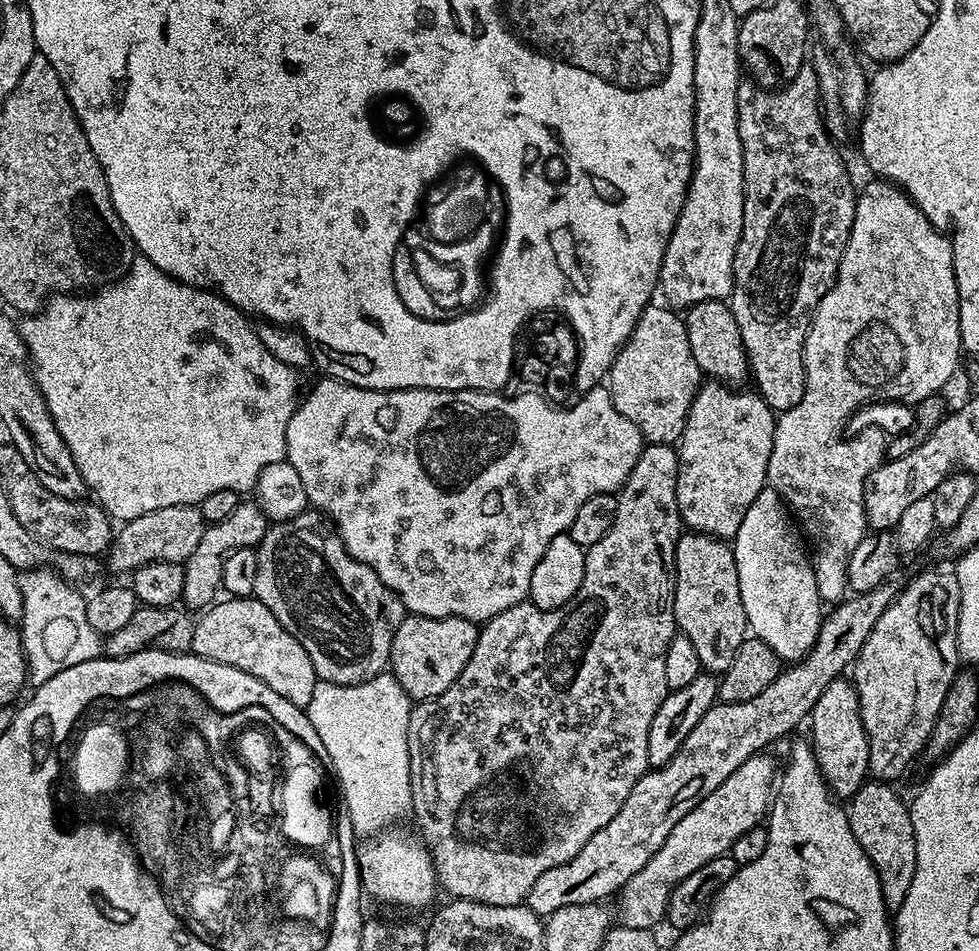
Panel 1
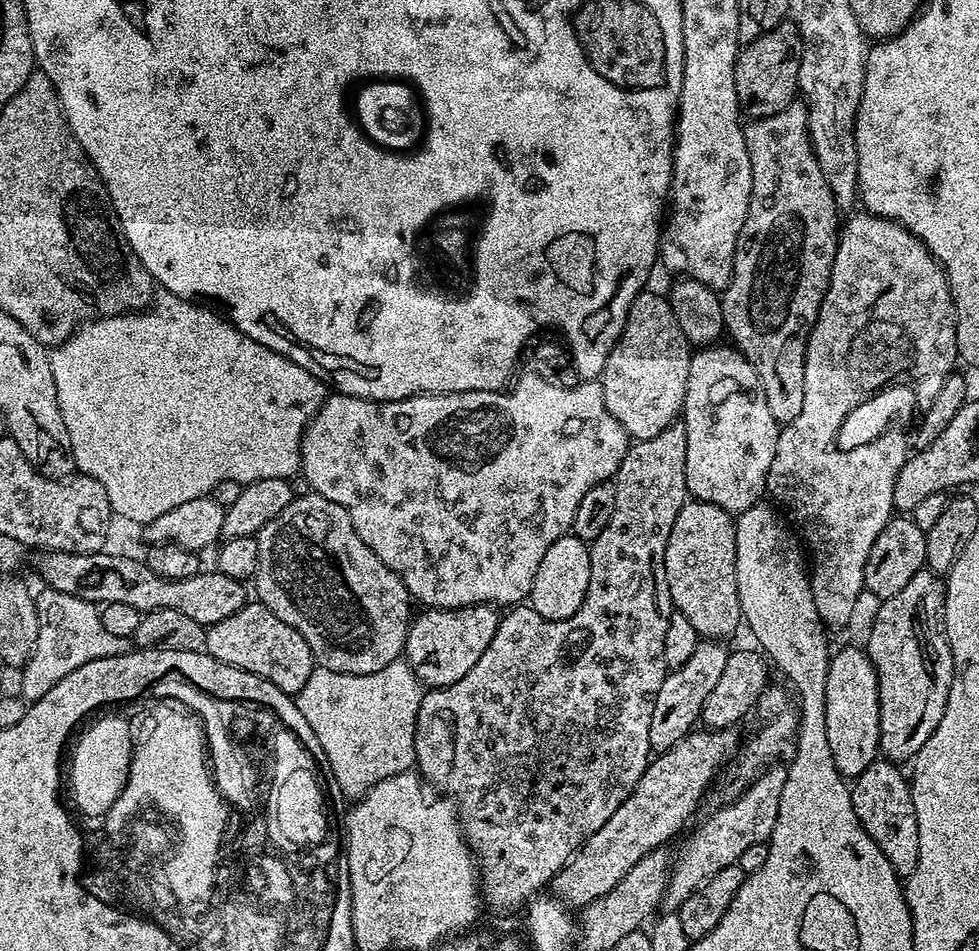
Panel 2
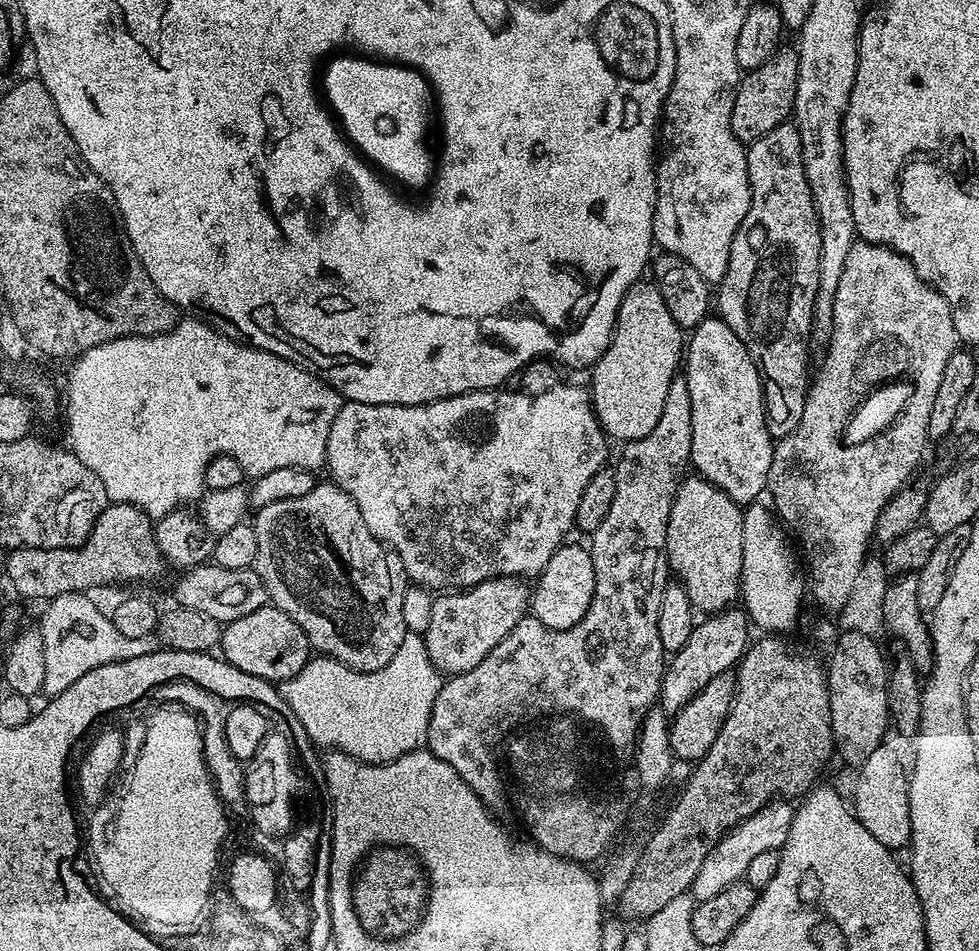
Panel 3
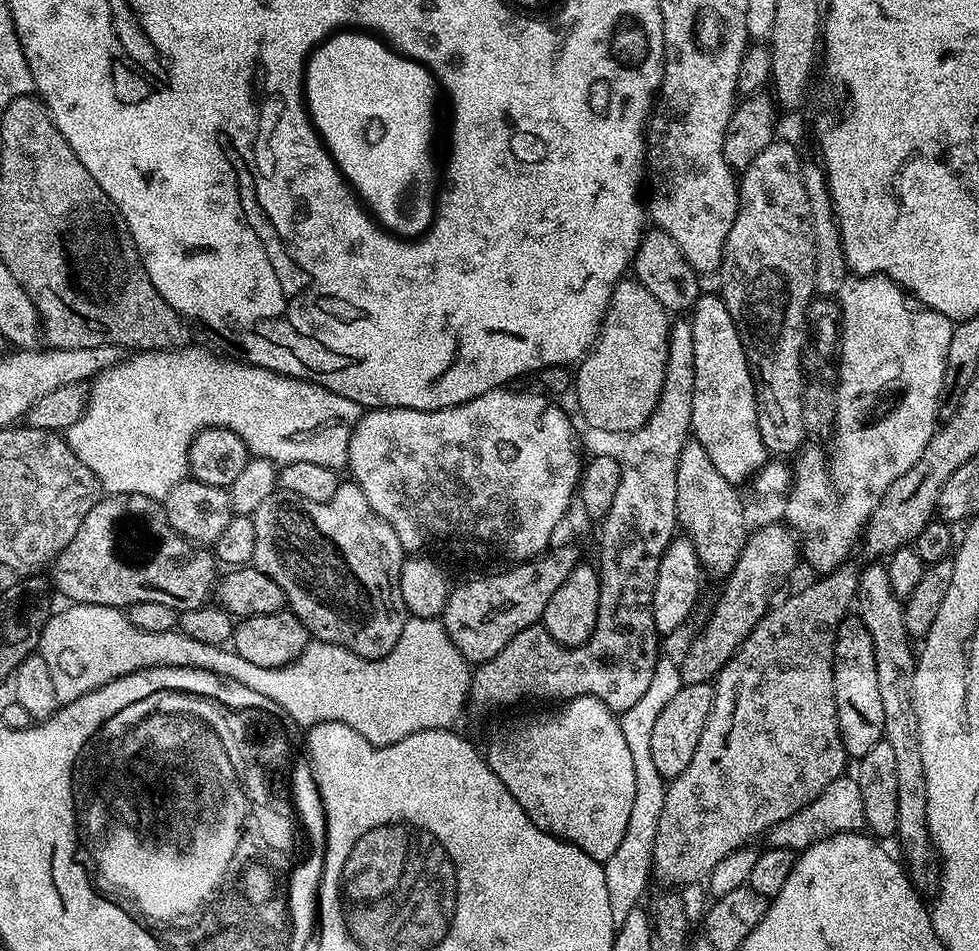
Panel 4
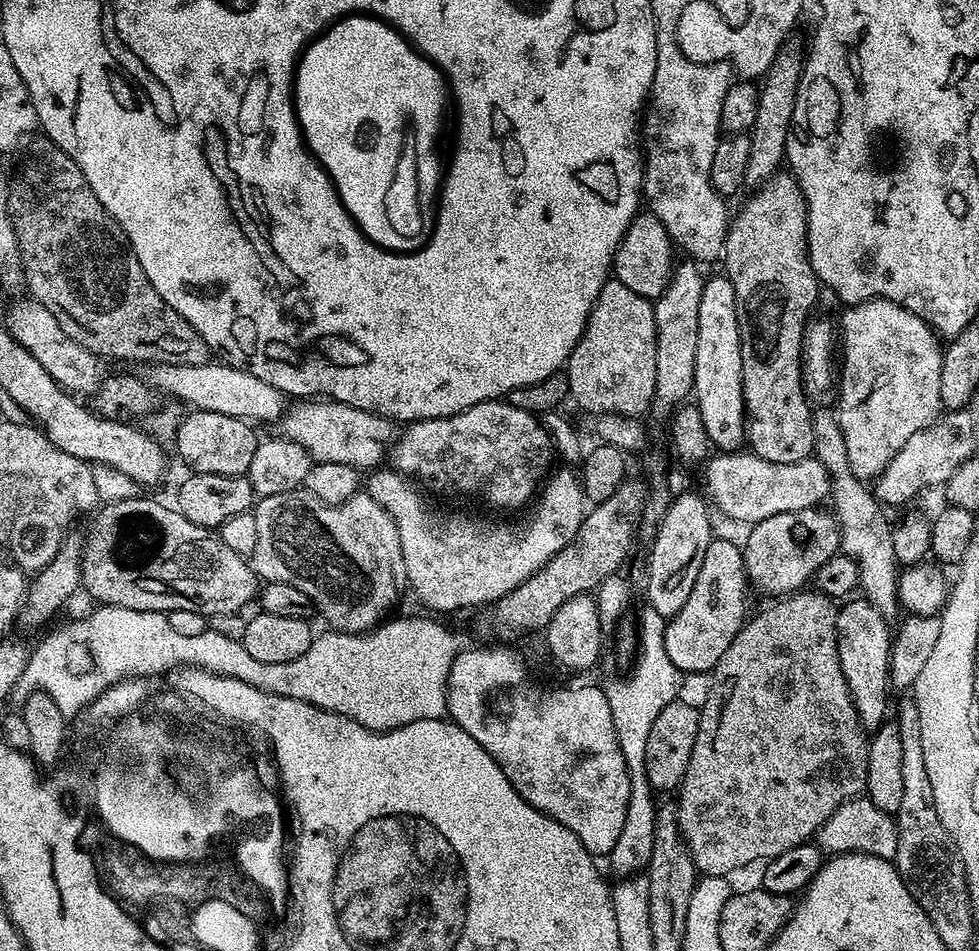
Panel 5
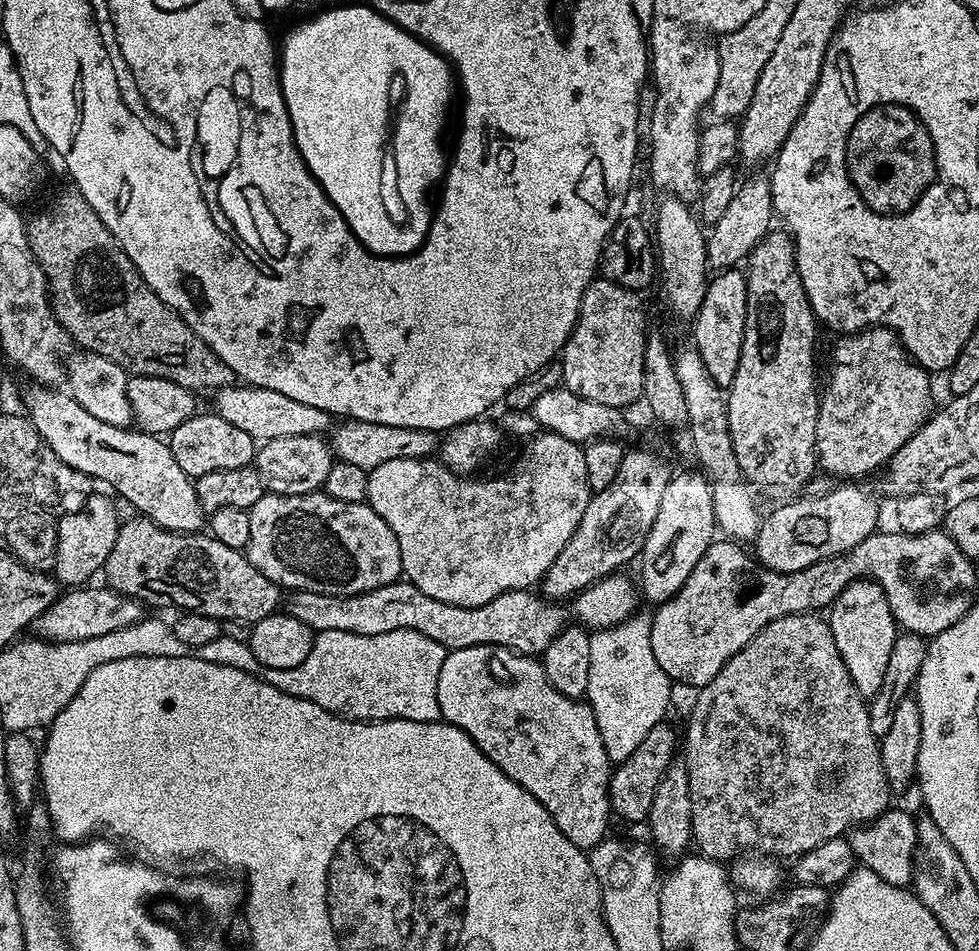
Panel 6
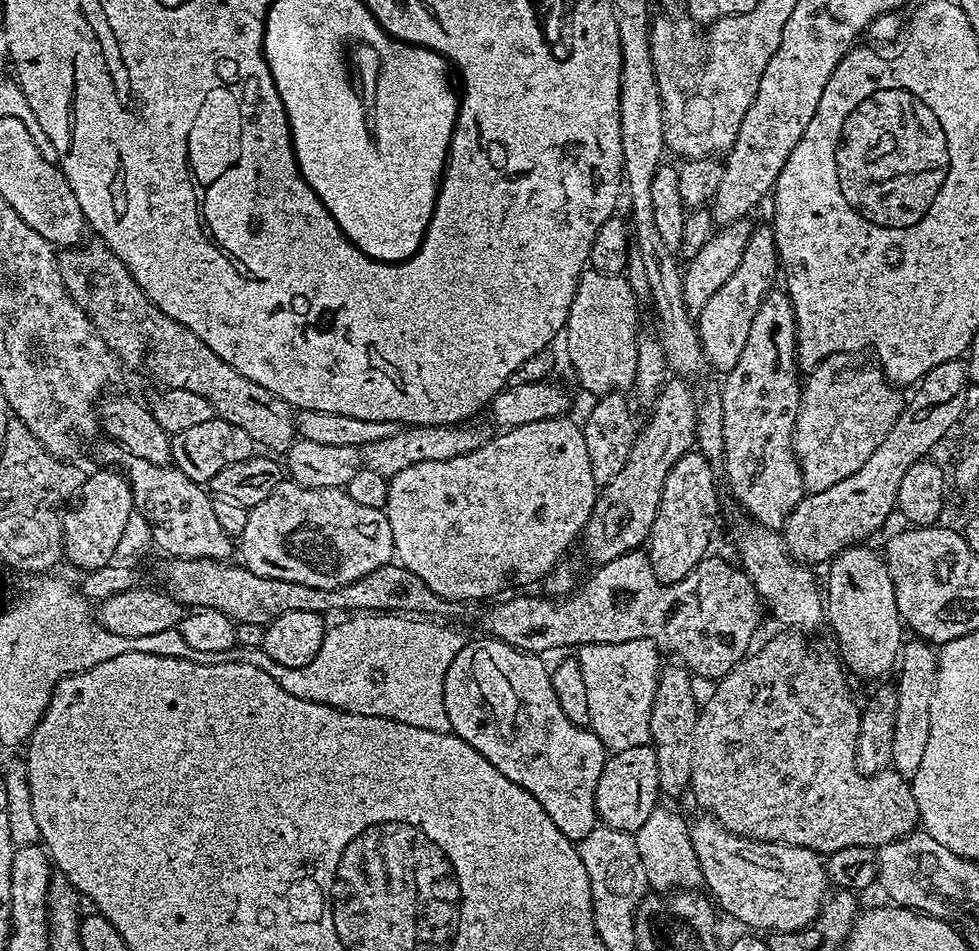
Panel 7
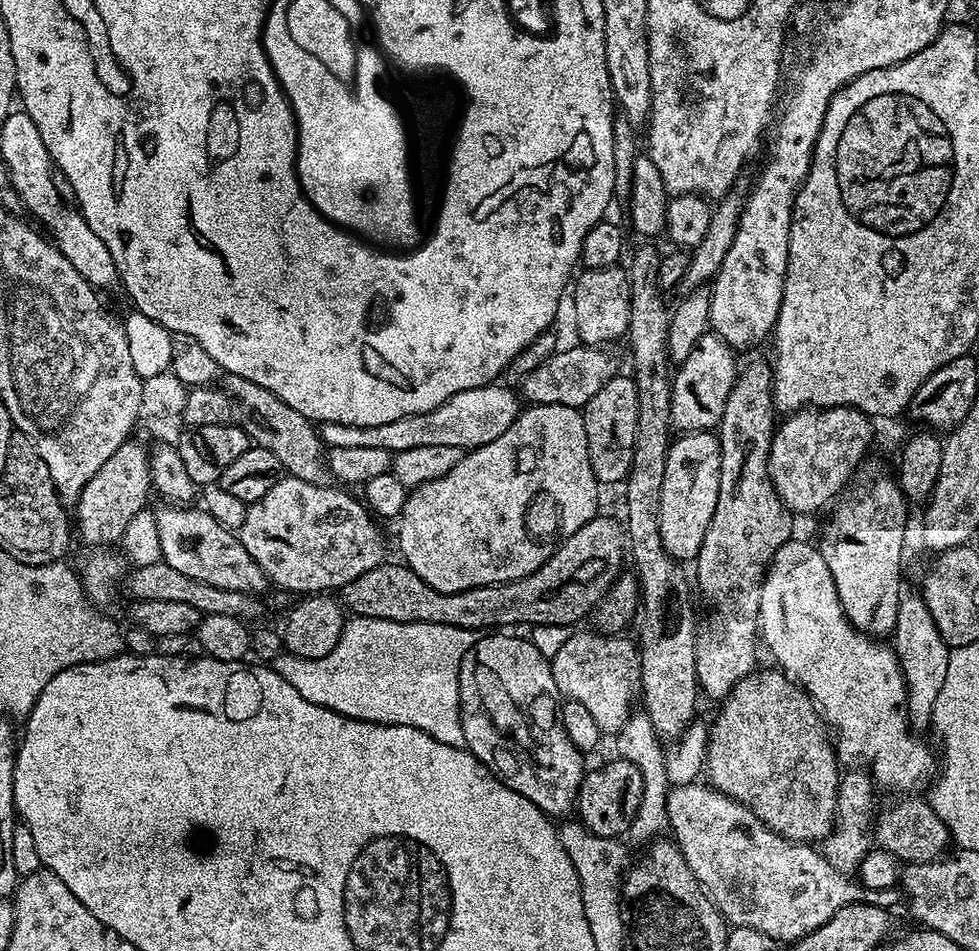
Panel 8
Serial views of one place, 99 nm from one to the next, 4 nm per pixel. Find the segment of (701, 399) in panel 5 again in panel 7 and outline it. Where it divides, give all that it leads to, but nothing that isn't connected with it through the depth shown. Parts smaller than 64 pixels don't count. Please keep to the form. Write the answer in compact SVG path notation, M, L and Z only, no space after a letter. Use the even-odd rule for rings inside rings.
M753 227L752 236L742 254L742 262L738 262L738 270L734 270L734 274L730 274L729 280L723 284L722 290L718 290L718 294L714 294L710 302L706 302L698 317L705 361L711 367L713 364L720 374L734 370L742 350L746 350L746 340L750 338L750 326L754 322L754 316L758 314L758 308L765 295L773 291L772 279L775 276L778 276L776 236L771 227Z

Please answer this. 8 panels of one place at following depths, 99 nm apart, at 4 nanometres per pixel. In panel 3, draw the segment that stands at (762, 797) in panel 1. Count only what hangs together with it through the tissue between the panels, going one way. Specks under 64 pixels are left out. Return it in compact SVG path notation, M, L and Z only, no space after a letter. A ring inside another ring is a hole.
M777 798L769 800L768 804L750 814L750 818L746 818L741 824L735 824L710 850L710 854L706 854L706 862L702 862L702 868L698 870L698 876L694 878L690 889L694 900L699 902L714 898L714 894L726 890L726 886L743 880L747 867L757 854L766 850L779 852L788 841L793 811L793 805L787 799Z

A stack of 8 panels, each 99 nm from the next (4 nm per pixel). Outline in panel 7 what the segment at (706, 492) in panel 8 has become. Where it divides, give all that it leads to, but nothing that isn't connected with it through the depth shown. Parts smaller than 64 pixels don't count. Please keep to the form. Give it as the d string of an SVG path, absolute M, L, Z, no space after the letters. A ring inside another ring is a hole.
M699 450L687 452L670 470L666 478L666 486L662 486L662 498L658 506L658 514L654 518L652 534L646 541L648 548L647 567L662 584L677 584L686 574L690 574L698 566L698 562L709 555L708 535L716 528L716 476L712 473L713 461L707 460Z

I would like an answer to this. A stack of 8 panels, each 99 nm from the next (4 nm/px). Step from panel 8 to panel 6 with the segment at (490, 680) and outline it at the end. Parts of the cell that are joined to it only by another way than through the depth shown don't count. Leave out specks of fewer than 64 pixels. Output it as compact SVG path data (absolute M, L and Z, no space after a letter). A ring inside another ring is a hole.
M489 644L448 652L442 670L438 670L438 710L443 723L458 726L458 730L469 736L506 778L534 794L550 818L554 818L558 830L562 830L574 846L591 850L609 835L608 816L612 812L612 803L608 800L610 761L606 746L602 746L602 734L598 734L598 722L594 722L592 707L583 699L572 700L550 686L539 659Z

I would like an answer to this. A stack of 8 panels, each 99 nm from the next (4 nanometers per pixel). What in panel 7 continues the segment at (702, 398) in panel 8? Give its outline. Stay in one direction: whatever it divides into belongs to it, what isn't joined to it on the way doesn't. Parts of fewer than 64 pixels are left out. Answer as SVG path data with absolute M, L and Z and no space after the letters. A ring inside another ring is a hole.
M672 378L665 384L664 388L651 405L652 417L648 420L648 425L641 427L636 433L636 440L632 443L632 453L622 466L622 471L614 478L614 482L603 485L599 489L596 497L596 505L586 522L582 533L582 544L584 540L584 552L593 560L593 565L599 566L606 562L614 562L627 552L636 552L637 549L647 541L652 534L654 518L658 514L658 506L662 498L662 486L666 486L666 478L678 462L687 452L693 451L696 442L696 405L697 397L692 397L692 392L688 389L689 381L684 378Z

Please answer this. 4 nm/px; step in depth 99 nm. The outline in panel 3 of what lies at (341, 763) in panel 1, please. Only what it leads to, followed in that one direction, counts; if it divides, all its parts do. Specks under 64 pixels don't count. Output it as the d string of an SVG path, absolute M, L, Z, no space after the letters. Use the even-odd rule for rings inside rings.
M409 634L405 636L402 646L398 650L398 654L394 654L394 658L390 658L390 662L386 666L382 666L382 670L359 672L353 668L347 668L342 662L331 660L328 656L316 654L309 659L306 666L302 666L302 670L298 670L298 674L294 674L294 678L283 681L283 683L279 685L279 689L281 696L284 697L284 701L290 706L290 710L294 710L294 718L298 718L298 722L302 722L302 726L313 744L317 746L328 744L324 746L337 752L344 752L347 756L353 756L355 760L361 760L364 764L389 764L389 762L398 759L400 756L405 756L406 754L417 751L417 749L427 741L430 714L434 710L434 700L438 698L440 688L443 687L444 681L445 677L434 666L434 662L430 662L430 654L426 654L423 635Z

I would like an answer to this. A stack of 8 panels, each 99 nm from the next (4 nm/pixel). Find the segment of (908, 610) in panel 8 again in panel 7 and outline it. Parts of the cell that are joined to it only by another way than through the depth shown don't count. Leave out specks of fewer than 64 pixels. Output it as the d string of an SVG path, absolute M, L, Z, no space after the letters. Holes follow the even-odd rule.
M912 638L901 647L898 657L898 671L894 681L898 694L898 710L894 714L894 754L891 767L909 782L914 778L914 774L918 774L918 766L930 738L930 698L934 698L936 689L937 655L937 649L933 645L919 638Z

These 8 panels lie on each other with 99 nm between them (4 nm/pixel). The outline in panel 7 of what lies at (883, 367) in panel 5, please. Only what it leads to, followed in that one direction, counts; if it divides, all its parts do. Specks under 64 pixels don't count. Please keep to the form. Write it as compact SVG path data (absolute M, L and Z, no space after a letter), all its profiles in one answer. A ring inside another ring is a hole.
M844 354L828 356L821 364L817 364L815 368L807 373L806 379L802 384L800 413L796 419L796 429L792 435L792 444L796 447L796 459L800 462L804 486L808 492L825 492L830 486L834 486L834 482L842 482L842 478L850 478L850 474L854 474L854 470L862 470L862 466L866 463L866 458L870 458L870 454L874 454L874 450L878 450L878 446L882 446L886 434L890 434L890 426L894 426L894 422L898 422L898 414L906 403L905 397L903 395L900 397L901 389L889 382L879 367L851 368L848 365L848 360L849 357Z

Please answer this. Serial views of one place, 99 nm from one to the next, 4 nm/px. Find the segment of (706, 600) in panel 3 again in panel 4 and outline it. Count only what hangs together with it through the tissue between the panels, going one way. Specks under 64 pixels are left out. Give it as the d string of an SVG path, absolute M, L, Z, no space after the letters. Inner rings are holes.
M689 438L678 454L678 502L676 503L676 523L679 531L694 546L700 559L700 567L705 573L719 578L727 578L734 562L744 549L744 504L740 501L741 489L732 484L710 462L702 442Z

